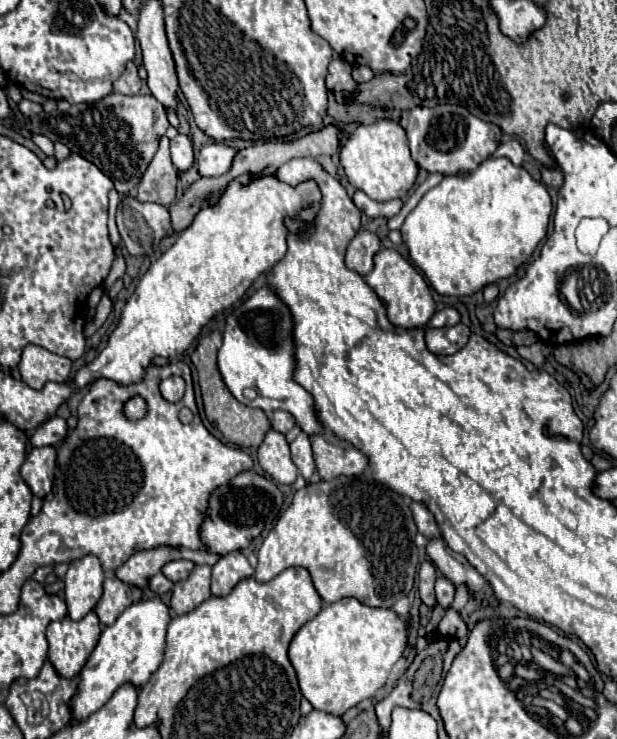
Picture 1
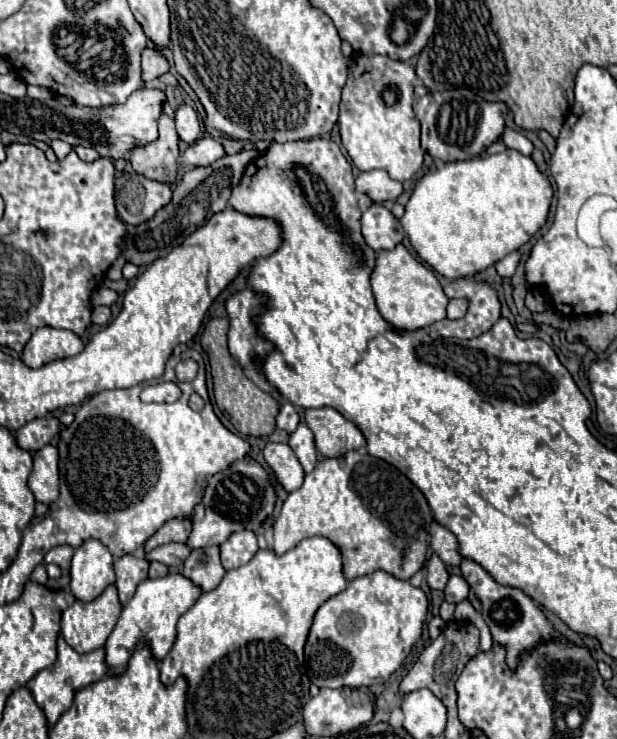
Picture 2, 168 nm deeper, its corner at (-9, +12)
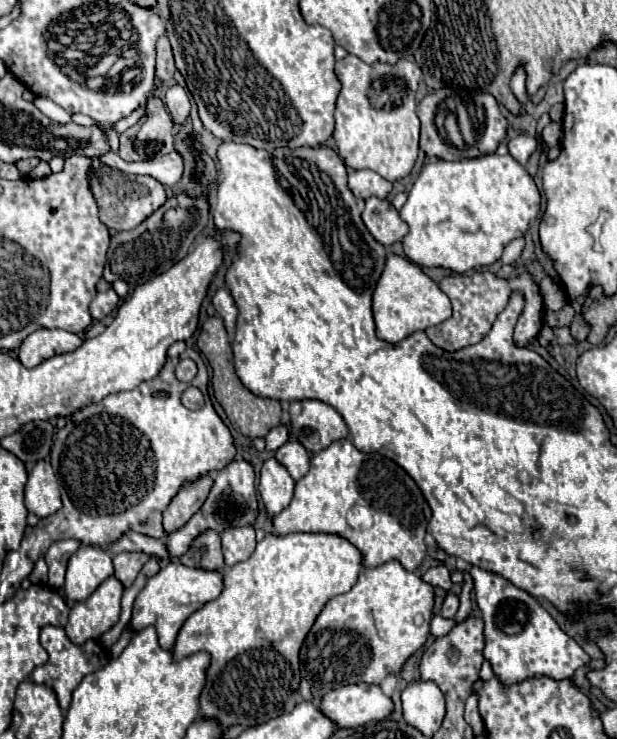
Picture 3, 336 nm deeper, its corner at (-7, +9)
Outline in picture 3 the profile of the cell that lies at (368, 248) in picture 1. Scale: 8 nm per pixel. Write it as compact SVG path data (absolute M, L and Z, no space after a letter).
M369 197L365 201L363 221L369 233L385 247L391 247L395 241L401 241L409 231L407 223L399 217L399 211L387 199Z

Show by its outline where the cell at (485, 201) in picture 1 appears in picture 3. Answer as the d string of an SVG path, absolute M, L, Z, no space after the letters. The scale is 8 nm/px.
M493 153L475 159L427 163L415 179L409 199L401 209L401 219L409 225L409 233L403 237L403 253L419 267L445 267L455 273L493 265L509 241L527 233L529 223L539 213L539 203L541 195L535 181L511 155Z

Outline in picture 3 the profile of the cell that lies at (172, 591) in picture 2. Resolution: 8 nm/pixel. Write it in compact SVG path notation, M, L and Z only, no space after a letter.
M169 561L157 575L153 575L147 581L145 589L137 595L135 605L133 605L131 625L135 631L139 631L141 627L147 627L147 625L153 625L157 629L161 647L173 649L177 633L183 627L185 619L193 611L201 609L205 603L219 597L221 591L223 591L223 571L221 569L205 571L205 569L197 569L197 567L187 567L181 561L175 561L175 563Z

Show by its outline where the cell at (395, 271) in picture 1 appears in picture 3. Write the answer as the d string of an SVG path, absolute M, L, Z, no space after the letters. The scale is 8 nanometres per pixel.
M389 253L381 279L377 281L377 287L373 291L373 319L377 337L387 343L399 343L415 331L423 331L427 327L443 323L445 319L449 319L449 315L451 301L439 289L439 285L429 279L415 263Z

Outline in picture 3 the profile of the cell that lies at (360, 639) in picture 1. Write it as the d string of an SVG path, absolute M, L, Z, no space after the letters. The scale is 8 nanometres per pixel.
M387 561L379 567L363 567L359 581L347 593L333 597L319 613L301 647L301 675L319 691L327 693L343 685L375 683L379 685L389 673L399 673L401 665L411 653L421 649L429 635L429 621L433 617L433 587L419 575L407 571L399 561Z

